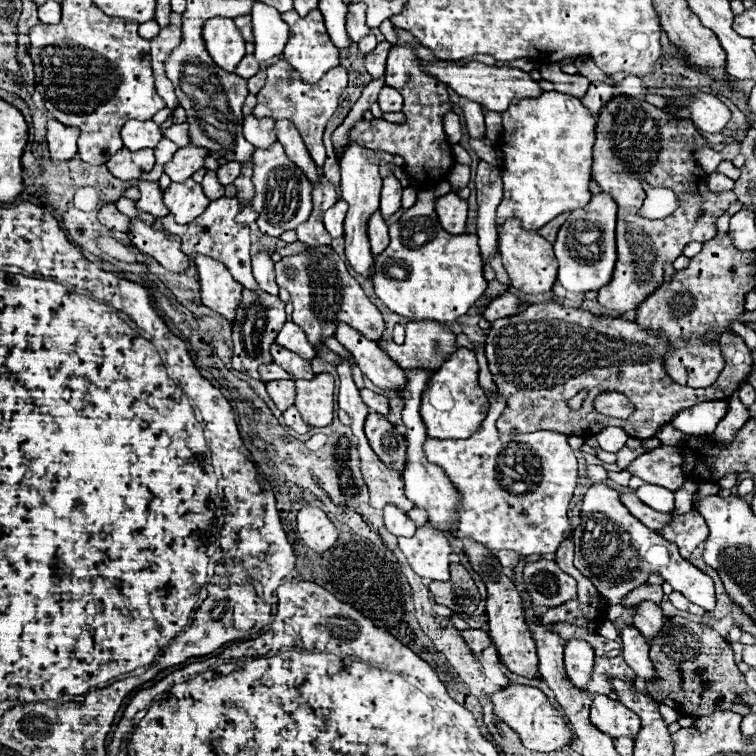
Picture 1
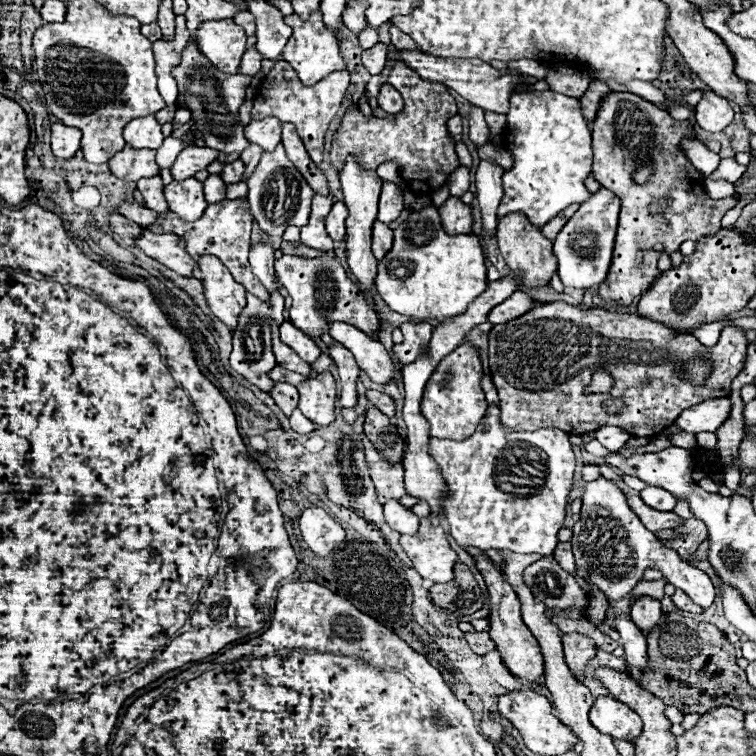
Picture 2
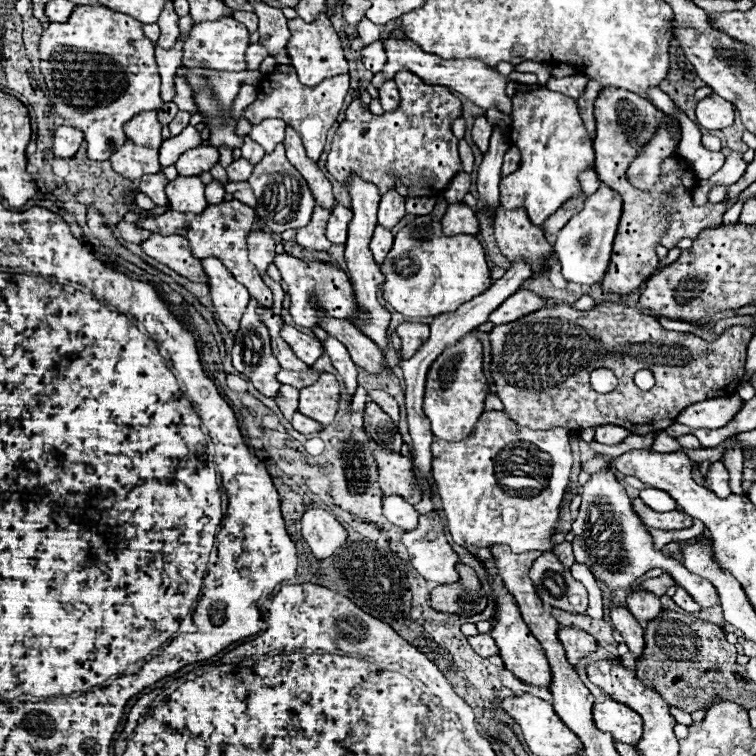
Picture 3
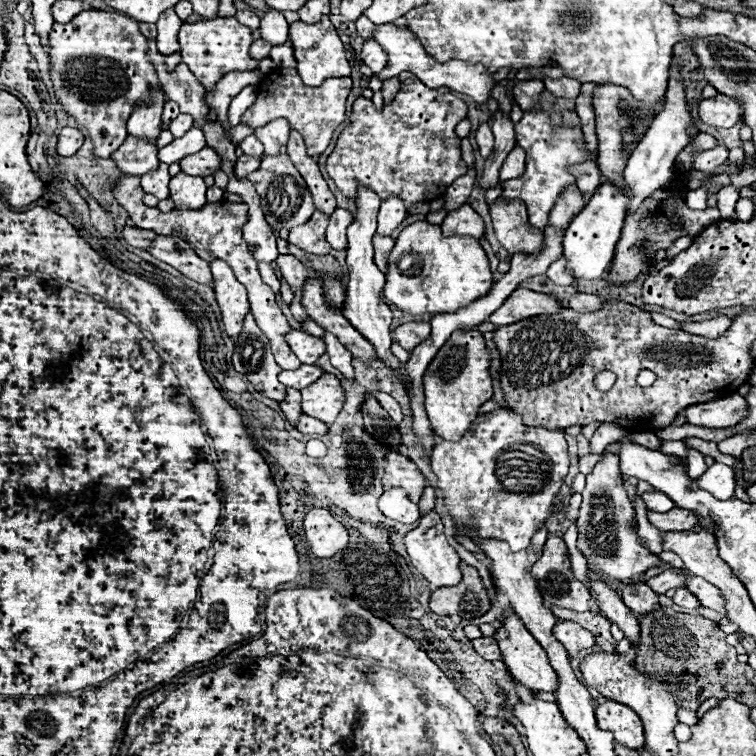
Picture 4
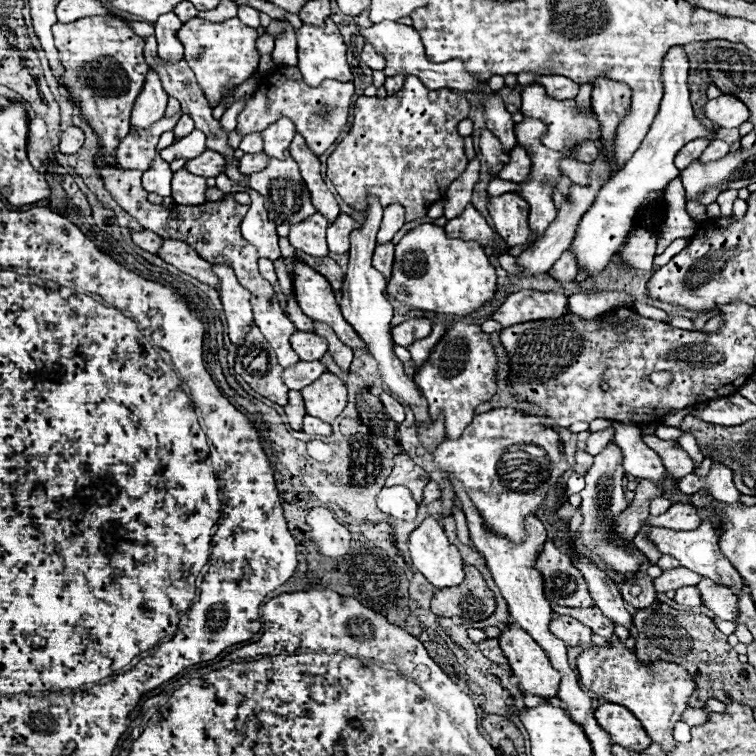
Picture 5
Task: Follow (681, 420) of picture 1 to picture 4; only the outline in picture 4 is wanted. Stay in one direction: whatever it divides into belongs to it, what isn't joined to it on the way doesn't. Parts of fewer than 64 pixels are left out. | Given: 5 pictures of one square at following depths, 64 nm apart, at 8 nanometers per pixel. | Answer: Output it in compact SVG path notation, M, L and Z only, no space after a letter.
M740 394L712 400L706 404L694 404L686 408L686 420L694 426L706 428L728 428L742 422L748 416L748 402Z

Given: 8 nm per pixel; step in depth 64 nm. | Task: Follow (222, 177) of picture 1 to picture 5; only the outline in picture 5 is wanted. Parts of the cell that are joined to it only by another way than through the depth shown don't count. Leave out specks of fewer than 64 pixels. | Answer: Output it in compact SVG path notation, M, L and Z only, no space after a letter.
M264 152L260 154L244 154L240 158L240 172L242 174L252 174L252 172L260 172L262 168L266 168L270 156L266 156Z

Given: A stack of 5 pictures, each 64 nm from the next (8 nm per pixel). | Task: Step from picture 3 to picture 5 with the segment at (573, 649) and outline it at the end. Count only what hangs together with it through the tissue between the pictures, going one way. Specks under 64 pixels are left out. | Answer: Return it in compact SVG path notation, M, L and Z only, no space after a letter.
M554 616L550 620L550 630L554 636L564 640L568 646L580 646L580 644L590 644L592 630L584 626L582 622L570 618L570 616Z

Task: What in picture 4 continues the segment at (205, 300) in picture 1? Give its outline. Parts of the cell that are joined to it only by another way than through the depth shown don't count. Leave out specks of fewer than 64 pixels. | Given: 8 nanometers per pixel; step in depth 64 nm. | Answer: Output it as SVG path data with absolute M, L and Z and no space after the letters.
M212 260L210 268L214 276L216 300L222 308L222 322L226 326L226 334L230 338L238 338L244 326L244 318L250 314L248 292L236 280L232 268L224 260Z

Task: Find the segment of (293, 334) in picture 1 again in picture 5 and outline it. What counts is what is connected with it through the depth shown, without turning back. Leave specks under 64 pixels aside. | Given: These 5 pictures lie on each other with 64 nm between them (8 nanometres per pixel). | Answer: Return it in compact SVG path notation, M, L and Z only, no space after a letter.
M294 332L294 336L290 336L290 344L300 360L320 360L328 352L326 338L314 332Z

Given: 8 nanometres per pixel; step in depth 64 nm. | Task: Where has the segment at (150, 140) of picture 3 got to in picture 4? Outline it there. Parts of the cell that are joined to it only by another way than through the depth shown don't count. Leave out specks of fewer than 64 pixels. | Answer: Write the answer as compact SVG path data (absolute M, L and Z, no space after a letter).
M154 90L150 104L140 102L130 120L128 120L128 134L132 136L146 136L146 138L158 138L160 124L162 124L162 110L164 110L164 92Z

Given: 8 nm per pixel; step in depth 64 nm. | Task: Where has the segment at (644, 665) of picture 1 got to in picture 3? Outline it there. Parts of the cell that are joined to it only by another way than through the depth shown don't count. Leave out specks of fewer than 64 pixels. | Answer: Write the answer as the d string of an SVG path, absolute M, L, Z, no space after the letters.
M610 606L610 620L612 620L612 626L624 636L624 642L628 644L630 652L634 654L634 658L638 654L642 654L642 626L638 624L638 620L628 612L628 608L622 608L622 606Z

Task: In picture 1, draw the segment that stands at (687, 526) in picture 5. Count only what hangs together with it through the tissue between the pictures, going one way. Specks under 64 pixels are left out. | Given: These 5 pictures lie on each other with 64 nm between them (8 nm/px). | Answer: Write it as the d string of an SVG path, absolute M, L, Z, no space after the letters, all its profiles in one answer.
M622 494L620 500L622 500L622 504L626 504L626 508L632 512L632 516L636 516L650 530L662 530L664 526L668 526L672 522L670 512L652 510L650 506L642 504L636 494Z

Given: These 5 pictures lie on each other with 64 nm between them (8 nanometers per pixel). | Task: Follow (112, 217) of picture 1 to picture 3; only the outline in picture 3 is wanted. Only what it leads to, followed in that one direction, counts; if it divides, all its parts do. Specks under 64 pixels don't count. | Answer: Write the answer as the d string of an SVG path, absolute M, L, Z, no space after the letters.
M122 220L116 228L118 228L120 236L122 236L126 242L130 242L130 244L142 244L142 242L148 240L150 234L152 234L152 232L146 232L146 230L142 230L142 228L138 228L136 224L130 224L130 222L124 222L124 220Z

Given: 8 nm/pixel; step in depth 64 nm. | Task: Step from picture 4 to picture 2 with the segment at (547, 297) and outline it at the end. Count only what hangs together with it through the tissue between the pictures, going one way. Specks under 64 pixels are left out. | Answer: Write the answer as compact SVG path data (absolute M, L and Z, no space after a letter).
M514 292L514 296L506 298L502 304L498 304L498 308L490 310L488 314L488 322L492 324L504 324L506 320L514 320L522 314L526 314L528 310L532 310L538 302L532 300L526 292Z

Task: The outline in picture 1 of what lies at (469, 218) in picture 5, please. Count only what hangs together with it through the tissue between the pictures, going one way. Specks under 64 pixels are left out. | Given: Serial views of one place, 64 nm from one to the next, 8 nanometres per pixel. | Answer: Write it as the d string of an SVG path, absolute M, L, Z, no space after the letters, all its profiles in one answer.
M450 192L436 200L436 214L440 224L450 234L464 234L466 220L468 220L468 202L462 200L458 194Z

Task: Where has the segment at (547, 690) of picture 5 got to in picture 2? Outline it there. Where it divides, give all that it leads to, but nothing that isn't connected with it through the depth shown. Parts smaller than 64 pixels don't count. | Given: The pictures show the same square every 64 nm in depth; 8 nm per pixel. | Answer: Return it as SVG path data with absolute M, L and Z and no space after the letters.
M474 554L476 558L476 566L482 572L488 592L490 592L490 638L496 642L496 648L502 656L504 666L518 678L524 678L528 682L536 682L540 684L544 680L544 658L540 652L538 642L534 640L534 636L528 632L526 624L522 622L522 614L520 614L520 600L516 596L516 592L512 590L512 586L504 580L502 572L498 566L494 566L486 556L482 554Z

